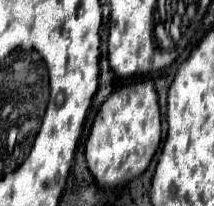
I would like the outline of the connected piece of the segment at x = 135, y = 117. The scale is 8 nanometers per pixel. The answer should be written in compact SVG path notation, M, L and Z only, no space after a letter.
M143 78L115 87L107 101L101 103L87 145L85 157L91 175L99 187L113 187L141 175L161 143L161 117L154 82Z

